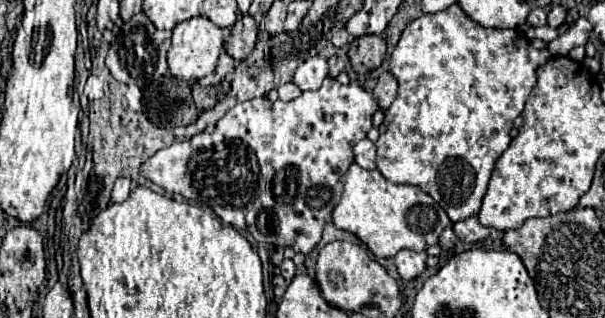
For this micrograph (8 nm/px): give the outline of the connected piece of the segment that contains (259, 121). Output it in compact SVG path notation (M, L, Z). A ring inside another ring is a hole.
M327 77L317 91L303 91L289 103L273 103L259 97L235 105L217 123L213 133L197 133L189 141L173 143L157 151L141 165L141 175L165 191L179 193L191 203L209 205L225 223L251 233L255 241L293 247L295 251L309 255L321 241L323 225L341 199L343 189L339 185L339 177L353 163L353 145L359 143L373 127L371 119L377 109L377 99L363 87L341 85L333 77ZM313 187L325 187L331 193L313 193Z

